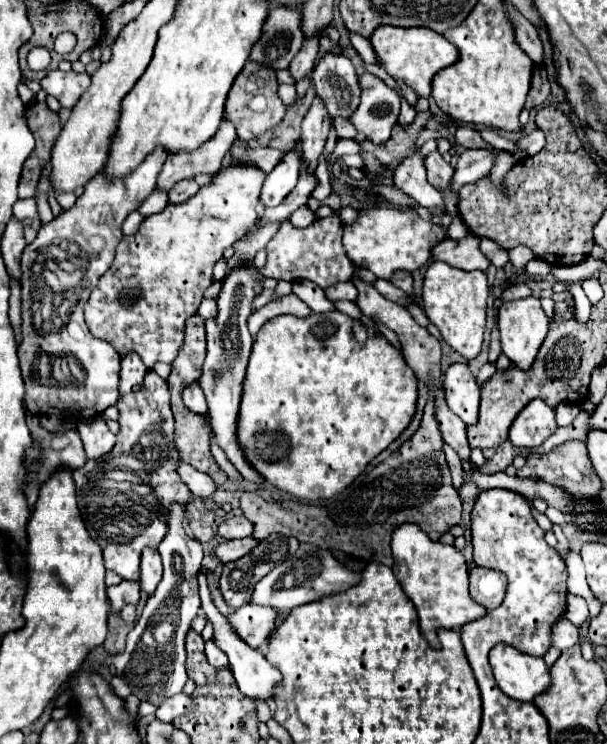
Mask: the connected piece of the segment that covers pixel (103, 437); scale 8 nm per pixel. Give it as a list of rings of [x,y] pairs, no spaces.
[[[102,417],[78,423],[78,433],[82,437],[88,459],[98,459],[98,457],[110,453],[116,443],[116,435],[108,429],[108,425]]]

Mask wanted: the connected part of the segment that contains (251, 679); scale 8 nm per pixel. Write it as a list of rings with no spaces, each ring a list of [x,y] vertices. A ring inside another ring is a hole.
[[[198,572],[197,580],[198,585],[200,585],[202,609],[204,609],[204,613],[206,613],[206,619],[208,619],[208,621],[212,623],[212,627],[214,627],[214,643],[216,643],[216,647],[218,647],[220,651],[224,651],[224,653],[228,655],[228,659],[230,659],[230,669],[232,669],[232,673],[234,673],[234,679],[236,679],[240,691],[242,691],[244,695],[248,695],[250,699],[268,699],[268,697],[272,697],[272,691],[274,691],[276,683],[282,679],[282,675],[278,673],[278,669],[274,669],[274,665],[270,665],[270,663],[266,661],[266,657],[264,657],[258,649],[246,645],[246,643],[234,633],[234,627],[230,625],[228,617],[224,617],[224,615],[216,609],[212,597],[210,597],[210,589],[208,589],[208,581],[206,581],[205,574]]]

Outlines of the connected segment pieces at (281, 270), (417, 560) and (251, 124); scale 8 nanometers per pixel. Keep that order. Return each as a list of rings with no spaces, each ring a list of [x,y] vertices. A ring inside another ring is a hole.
[[[339,210],[332,213],[326,219],[316,219],[306,229],[296,229],[290,225],[290,221],[280,223],[278,233],[272,237],[272,241],[266,245],[266,265],[260,271],[262,277],[280,277],[284,281],[296,281],[296,279],[308,279],[314,281],[318,287],[328,289],[330,285],[336,285],[338,281],[350,281],[352,279],[352,261],[348,259],[344,247],[342,247],[343,224],[340,221]]]
[[[406,523],[406,525],[400,525],[392,535],[392,557],[396,561],[396,567],[392,567],[394,577],[398,579],[404,593],[412,599],[412,603],[418,611],[420,631],[424,633],[424,637],[428,639],[428,643],[432,647],[436,647],[438,629],[456,629],[456,627],[462,627],[462,625],[486,615],[486,609],[482,605],[478,605],[468,593],[468,565],[464,561],[464,555],[458,553],[452,545],[434,543],[430,537],[426,537],[426,533],[422,533],[422,529],[418,529],[418,525]]]
[[[248,61],[242,73],[236,77],[226,101],[226,119],[236,125],[238,137],[242,141],[252,141],[260,131],[276,127],[284,119],[284,113],[286,105],[278,97],[276,71],[270,69],[270,65],[258,65],[254,61]]]

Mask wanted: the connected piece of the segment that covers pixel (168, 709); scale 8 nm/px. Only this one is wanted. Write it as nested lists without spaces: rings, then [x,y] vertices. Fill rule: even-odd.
[[[181,692],[178,693],[178,695],[170,697],[170,699],[166,699],[166,701],[156,709],[156,719],[158,719],[158,721],[166,721],[166,723],[172,723],[176,717],[188,713],[192,707],[194,707],[192,697],[188,697],[188,695],[184,695],[184,693]]]

